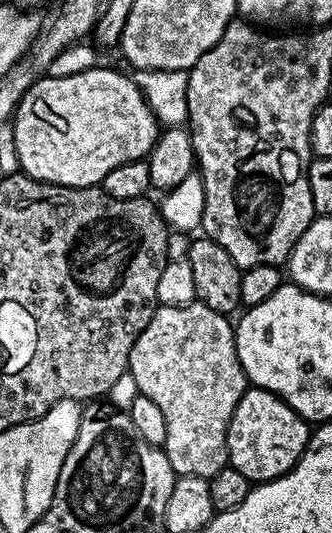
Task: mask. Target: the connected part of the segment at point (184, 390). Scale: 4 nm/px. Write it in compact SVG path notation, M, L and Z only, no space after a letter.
M198 303L189 305L159 305L152 312L149 323L141 331L141 335L137 335L137 339L131 348L127 368L129 370L129 377L135 380L135 385L139 388L136 390L142 396L153 399L153 403L157 403L161 415L165 415L165 443L161 448L166 453L176 475L180 477L206 477L210 479L213 475L217 475L217 471L228 468L227 432L229 431L229 423L233 419L233 411L237 407L237 403L243 398L244 393L249 388L249 382L235 354L232 322L224 314L213 311L207 305L200 305Z

